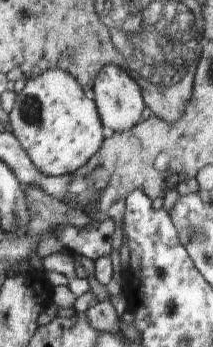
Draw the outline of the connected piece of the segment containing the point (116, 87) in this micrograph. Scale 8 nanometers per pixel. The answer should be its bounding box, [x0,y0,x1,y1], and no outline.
[93,64,146,132]

